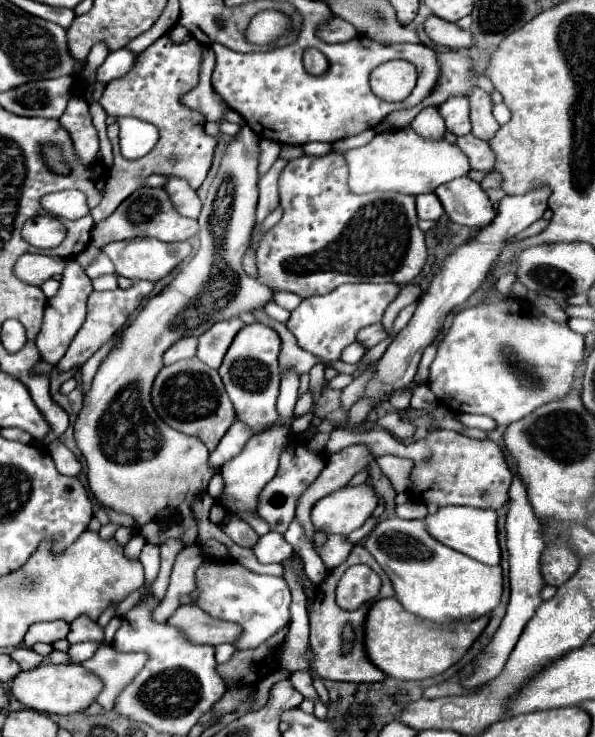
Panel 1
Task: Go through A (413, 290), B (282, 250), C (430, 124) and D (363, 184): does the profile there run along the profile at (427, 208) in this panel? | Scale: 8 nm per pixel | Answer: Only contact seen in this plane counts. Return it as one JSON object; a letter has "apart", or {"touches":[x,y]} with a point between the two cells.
{"A":"apart","B":{"touches":[415,208]},"C":"apart","D":{"touches":[424,193]}}

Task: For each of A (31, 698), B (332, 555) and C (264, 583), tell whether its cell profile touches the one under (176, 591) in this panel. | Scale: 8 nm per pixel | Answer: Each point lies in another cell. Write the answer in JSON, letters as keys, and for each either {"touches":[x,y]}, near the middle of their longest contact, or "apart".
{"A":"apart","B":"apart","C":{"touches":[195,576]}}

